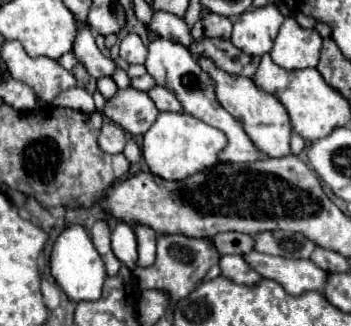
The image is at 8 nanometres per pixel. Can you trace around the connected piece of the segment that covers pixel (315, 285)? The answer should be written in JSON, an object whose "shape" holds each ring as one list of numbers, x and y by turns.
{"shape":[[256,251,244,255,244,259,260,273,260,277,278,281,290,295,302,295,306,291,324,291,324,285,328,281,328,271,320,269,310,259,272,257]]}

